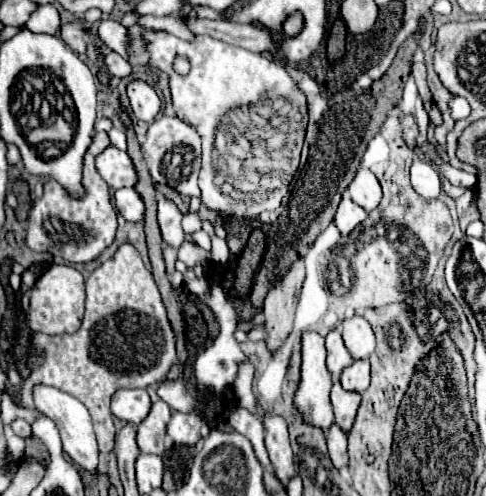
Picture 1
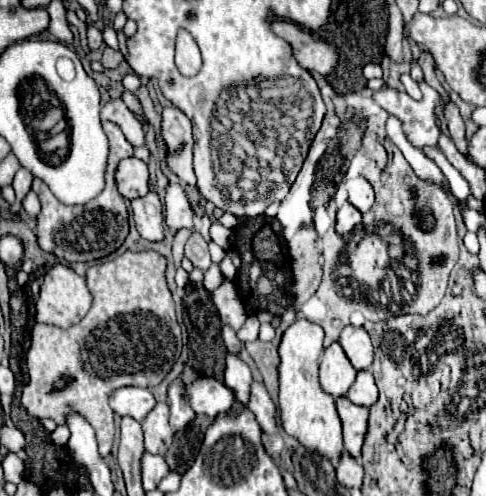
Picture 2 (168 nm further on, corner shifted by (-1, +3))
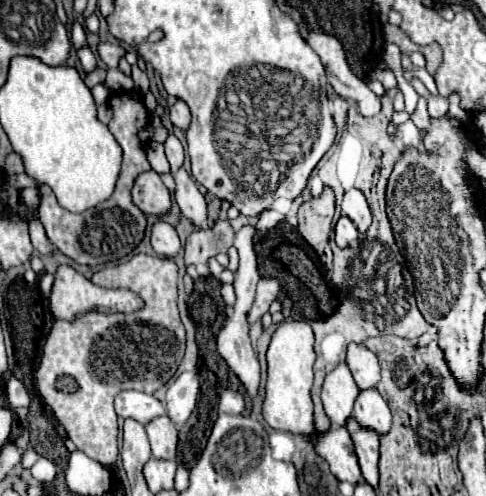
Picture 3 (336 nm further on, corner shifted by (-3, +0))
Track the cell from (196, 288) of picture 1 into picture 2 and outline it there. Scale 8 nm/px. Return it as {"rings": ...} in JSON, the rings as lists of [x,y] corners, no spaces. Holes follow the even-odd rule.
{"rings":[[[212,264],[212,268],[204,274],[203,286],[209,292],[213,291],[218,284],[222,282],[222,272],[216,264]]]}

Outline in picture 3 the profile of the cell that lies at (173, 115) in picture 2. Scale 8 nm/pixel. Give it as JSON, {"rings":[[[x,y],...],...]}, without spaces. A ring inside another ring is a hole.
{"rings":[[[178,99],[172,105],[172,109],[170,109],[170,121],[172,121],[174,127],[180,127],[182,131],[188,129],[188,125],[190,125],[190,109],[188,109],[188,105],[182,99]]]}

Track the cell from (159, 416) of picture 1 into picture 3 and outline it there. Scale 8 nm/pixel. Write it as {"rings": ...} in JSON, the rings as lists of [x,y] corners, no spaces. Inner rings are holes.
{"rings":[[[166,415],[152,419],[146,425],[146,433],[148,433],[148,439],[150,439],[152,455],[156,459],[176,459],[178,429]]]}

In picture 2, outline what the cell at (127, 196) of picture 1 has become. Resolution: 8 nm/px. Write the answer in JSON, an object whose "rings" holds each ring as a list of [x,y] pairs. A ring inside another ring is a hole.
{"rings":[[[148,192],[138,200],[130,200],[136,228],[146,240],[162,240],[162,206],[156,192]]]}

